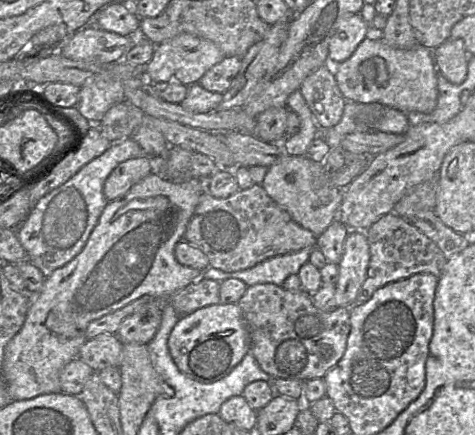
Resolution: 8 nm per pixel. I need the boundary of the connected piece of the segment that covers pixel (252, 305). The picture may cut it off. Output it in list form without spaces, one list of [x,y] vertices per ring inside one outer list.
[[[256,284],[247,287],[237,303],[249,331],[250,351],[259,367],[273,379],[322,379],[346,350],[350,308],[321,311],[314,306],[312,294],[302,289],[290,292],[274,284]]]

